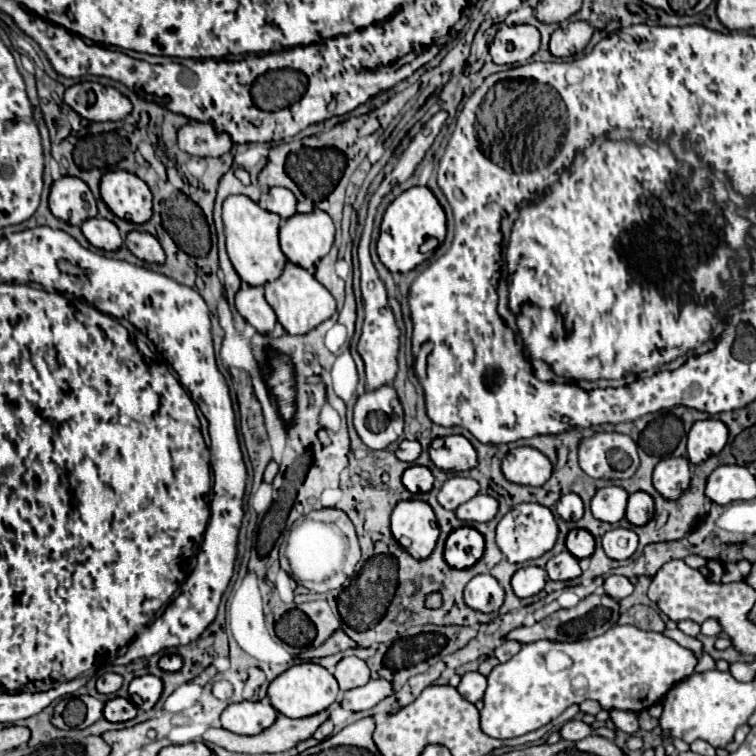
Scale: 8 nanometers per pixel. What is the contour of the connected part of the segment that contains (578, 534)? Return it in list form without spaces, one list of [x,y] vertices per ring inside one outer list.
[[[572,528],[566,536],[566,548],[576,558],[588,558],[594,552],[594,536],[588,530]]]

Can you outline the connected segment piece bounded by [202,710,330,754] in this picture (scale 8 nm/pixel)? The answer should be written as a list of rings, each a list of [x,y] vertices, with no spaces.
[[[328,710],[318,712],[316,716],[298,718],[292,720],[288,716],[278,716],[276,724],[272,728],[266,728],[264,732],[256,736],[240,736],[234,732],[228,732],[224,728],[210,728],[202,734],[206,742],[218,744],[230,752],[242,752],[242,754],[264,754],[264,752],[284,752],[298,744],[298,740],[306,740],[314,734],[314,730],[330,716]]]

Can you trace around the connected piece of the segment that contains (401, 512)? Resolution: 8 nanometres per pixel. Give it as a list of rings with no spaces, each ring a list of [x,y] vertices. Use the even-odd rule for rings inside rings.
[[[422,500],[398,502],[392,512],[392,534],[414,558],[430,556],[440,534],[432,506]]]

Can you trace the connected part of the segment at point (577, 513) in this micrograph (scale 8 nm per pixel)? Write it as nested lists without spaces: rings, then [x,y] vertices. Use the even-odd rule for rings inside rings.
[[[574,492],[570,494],[564,494],[560,500],[558,500],[558,514],[566,520],[566,522],[576,522],[582,518],[584,514],[584,504],[582,504],[582,498]]]

